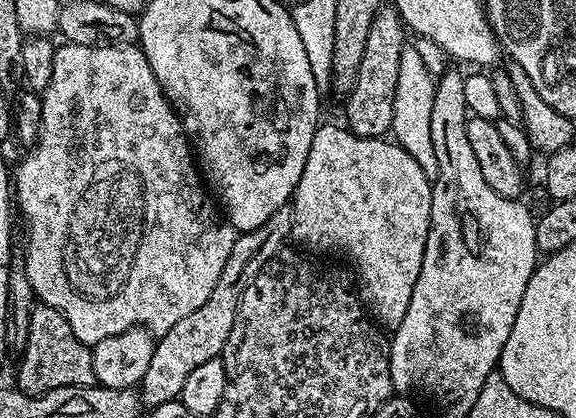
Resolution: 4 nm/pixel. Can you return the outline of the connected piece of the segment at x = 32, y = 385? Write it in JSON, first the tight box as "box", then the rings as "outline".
{"box":[17,305,96,395],"outline":[[[36,305],[30,310],[28,341],[20,353],[19,359],[22,360],[18,363],[17,390],[25,395],[43,395],[61,387],[93,387],[96,383],[93,356],[93,350],[76,337],[72,325],[68,325],[61,312],[56,308]]]}

